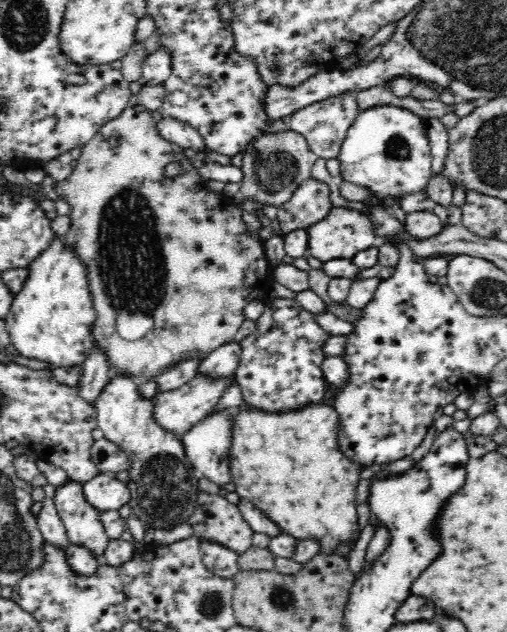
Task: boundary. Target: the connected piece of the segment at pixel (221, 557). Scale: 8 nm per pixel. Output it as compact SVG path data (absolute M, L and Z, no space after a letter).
M204 538L199 539L199 549L204 566L216 576L228 578L239 572L237 567L239 553Z

